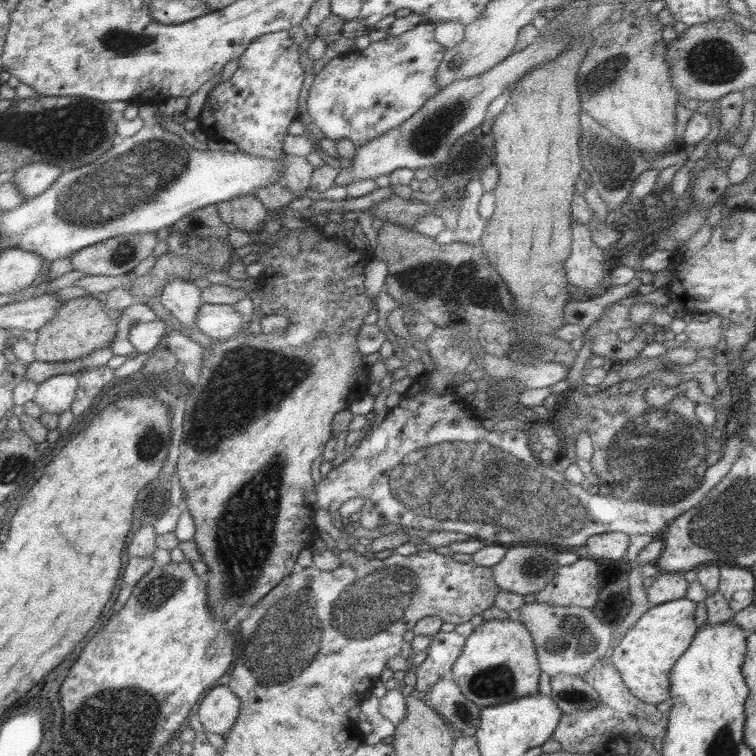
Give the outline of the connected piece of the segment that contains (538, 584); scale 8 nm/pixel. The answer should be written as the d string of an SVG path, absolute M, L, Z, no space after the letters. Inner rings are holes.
M513 545L506 551L498 564L491 566L495 584L506 592L516 592L526 596L543 590L556 575L559 569L557 554L554 550L544 548L545 545Z

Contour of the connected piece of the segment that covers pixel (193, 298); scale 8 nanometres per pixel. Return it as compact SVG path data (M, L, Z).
M174 277L163 288L160 302L175 316L184 327L197 327L195 316L202 306L201 288L192 281Z

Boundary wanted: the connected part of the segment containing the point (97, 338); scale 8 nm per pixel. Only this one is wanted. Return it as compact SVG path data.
M95 295L80 296L70 299L60 305L52 320L46 321L37 332L39 337L34 345L35 359L40 362L62 362L76 360L84 355L89 355L93 350L110 347L117 337L117 319L112 319L108 313L108 308L100 303Z

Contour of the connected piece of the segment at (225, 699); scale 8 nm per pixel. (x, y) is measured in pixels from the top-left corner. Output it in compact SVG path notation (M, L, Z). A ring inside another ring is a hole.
M218 685L202 697L198 716L204 732L225 736L238 720L241 702L228 685Z

